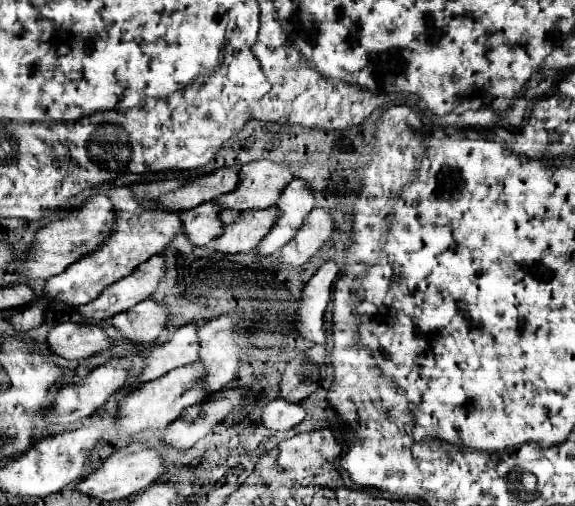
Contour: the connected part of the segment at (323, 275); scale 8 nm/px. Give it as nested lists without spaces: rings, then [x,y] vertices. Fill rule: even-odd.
[[[327,261],[319,267],[319,271],[307,281],[303,289],[303,305],[299,307],[299,323],[297,329],[303,337],[313,343],[323,343],[323,313],[331,299],[333,283],[339,275],[339,265],[335,261]]]

